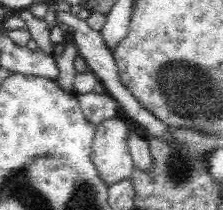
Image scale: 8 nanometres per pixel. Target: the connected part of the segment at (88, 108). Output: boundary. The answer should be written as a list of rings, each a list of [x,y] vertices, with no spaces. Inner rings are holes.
[[[89,92],[86,94],[75,93],[75,96],[78,98],[83,117],[94,127],[103,124],[104,120],[117,117],[119,105],[108,95]]]

